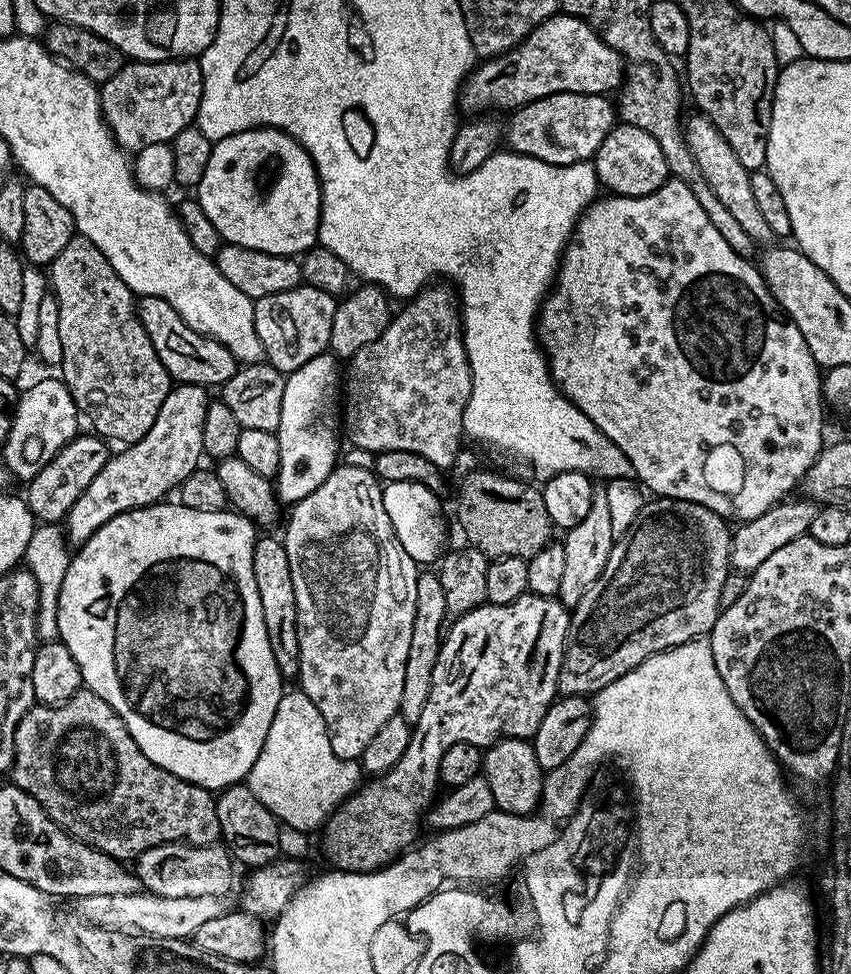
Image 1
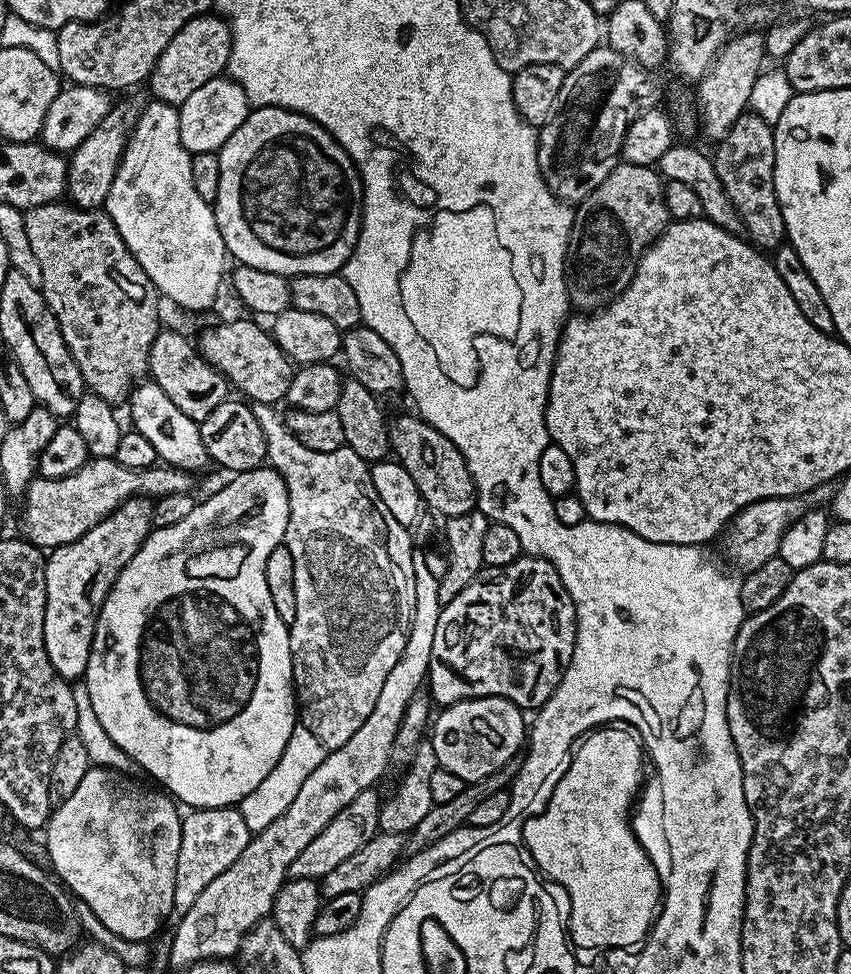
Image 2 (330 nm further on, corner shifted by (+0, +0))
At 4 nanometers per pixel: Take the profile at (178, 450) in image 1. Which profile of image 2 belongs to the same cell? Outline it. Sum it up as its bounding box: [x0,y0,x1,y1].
[44,496,153,682]

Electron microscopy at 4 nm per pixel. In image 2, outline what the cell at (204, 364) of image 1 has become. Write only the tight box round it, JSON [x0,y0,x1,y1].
[198,320,294,405]

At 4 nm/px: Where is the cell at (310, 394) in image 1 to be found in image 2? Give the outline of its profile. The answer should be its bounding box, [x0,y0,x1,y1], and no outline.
[82,466,298,809]

